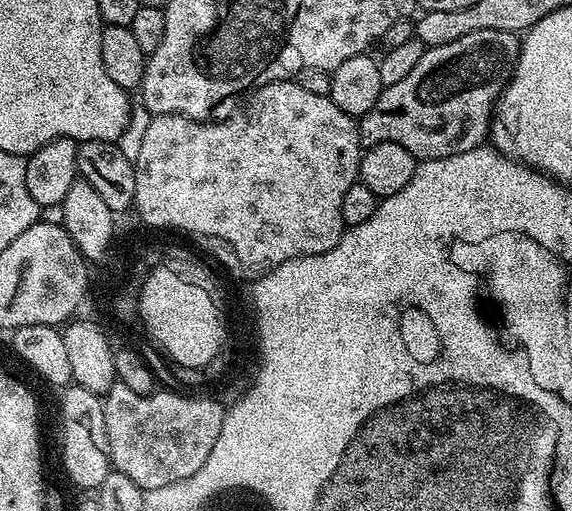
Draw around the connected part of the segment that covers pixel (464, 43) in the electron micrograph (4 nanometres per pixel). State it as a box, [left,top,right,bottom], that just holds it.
[357,29,521,161]

